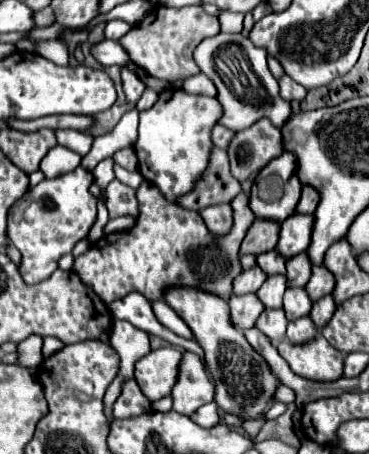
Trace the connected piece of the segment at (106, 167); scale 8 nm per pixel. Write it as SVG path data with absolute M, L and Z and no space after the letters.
M105 158L105 160L101 160L97 166L95 166L95 170L93 170L93 176L95 176L95 182L103 188L103 192L105 192L105 188L107 188L107 184L115 178L115 174L113 174L113 158Z

